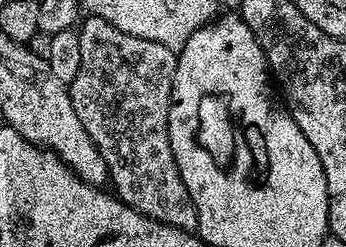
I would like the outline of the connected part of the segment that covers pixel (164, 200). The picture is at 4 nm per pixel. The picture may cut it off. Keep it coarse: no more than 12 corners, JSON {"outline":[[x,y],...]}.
{"outline":[[91,16],[72,107],[111,189],[195,231],[168,135],[177,51]]}

